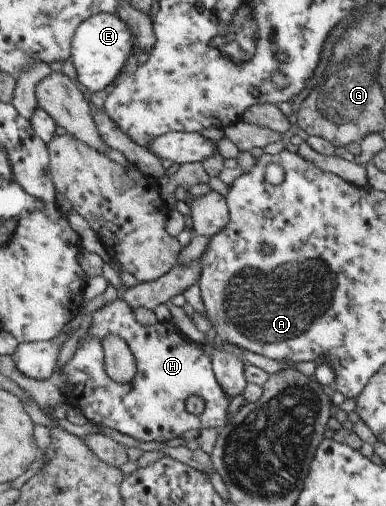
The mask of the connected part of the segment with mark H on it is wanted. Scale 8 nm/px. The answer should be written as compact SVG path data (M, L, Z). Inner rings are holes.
M122 297L116 298L113 302L108 302L106 306L92 314L92 323L87 333L78 342L73 357L64 365L64 372L70 378L70 384L74 384L74 390L65 394L66 404L81 410L81 413L91 422L98 425L104 425L109 429L114 429L121 434L128 435L140 442L156 441L166 442L180 438L186 430L204 430L214 429L220 431L222 427L228 426L230 417L226 416L228 406L232 398L226 394L222 384L213 370L213 358L206 355L202 346L194 340L190 340L182 335L177 328L168 322L159 322L152 328L142 326L134 310L122 300ZM108 336L120 336L124 338L138 362L138 374L132 382L119 384L114 382L106 373L105 368L105 349L103 348L104 338ZM195 395L204 400L204 412L200 416L195 416L186 410L186 400Z

